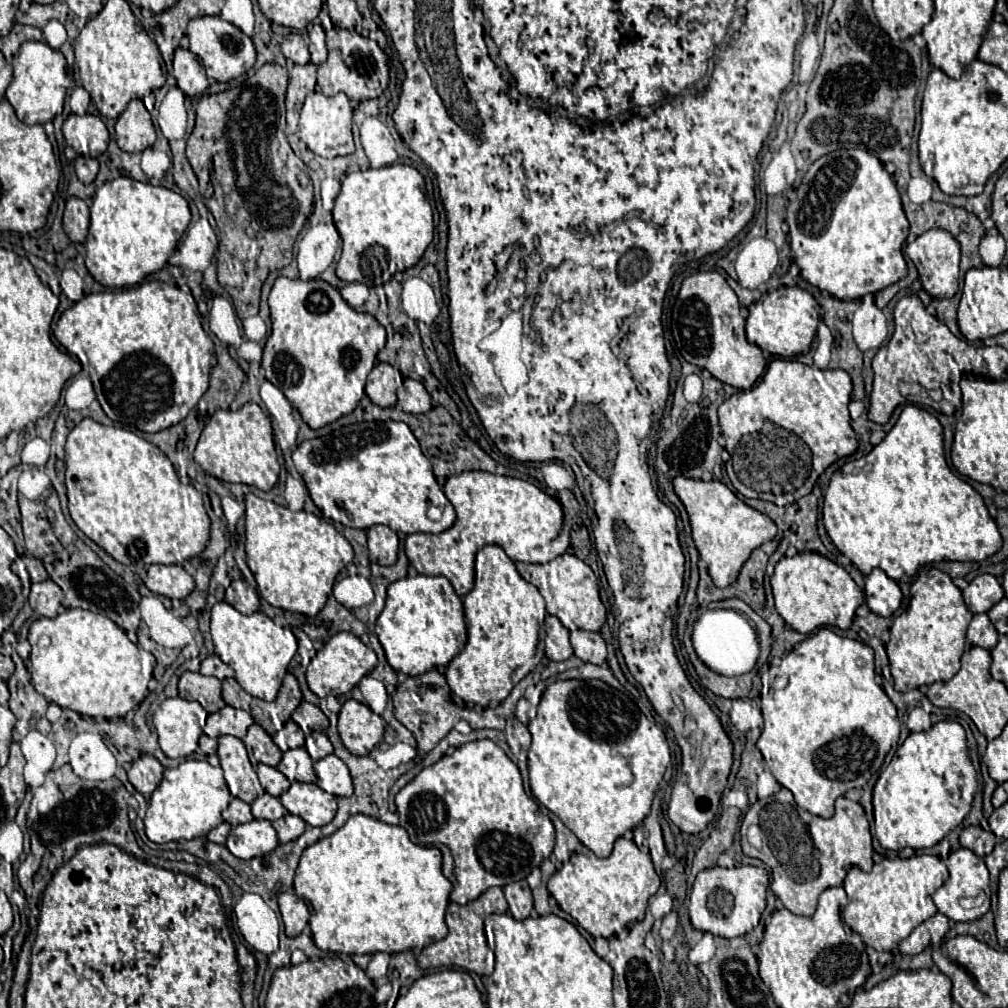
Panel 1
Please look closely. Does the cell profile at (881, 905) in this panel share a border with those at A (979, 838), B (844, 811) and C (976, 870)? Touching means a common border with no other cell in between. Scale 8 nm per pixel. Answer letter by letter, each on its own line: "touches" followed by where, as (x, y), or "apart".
A: apart
B: touches (858, 868)
C: touches (940, 886)

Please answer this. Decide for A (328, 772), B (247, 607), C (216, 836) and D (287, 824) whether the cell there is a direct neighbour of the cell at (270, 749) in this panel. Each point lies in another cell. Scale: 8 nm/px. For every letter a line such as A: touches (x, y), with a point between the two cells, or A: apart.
A: apart
B: apart
C: apart
D: apart

